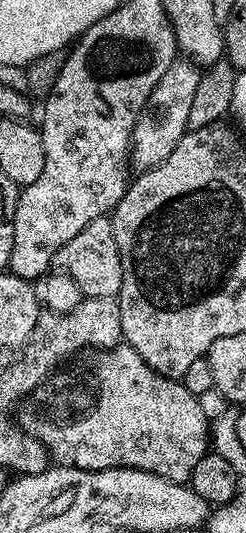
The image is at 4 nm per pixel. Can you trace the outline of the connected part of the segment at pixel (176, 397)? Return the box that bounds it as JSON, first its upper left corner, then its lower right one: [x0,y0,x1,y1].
[16,342,212,484]

